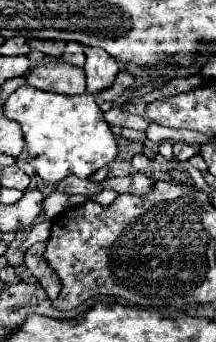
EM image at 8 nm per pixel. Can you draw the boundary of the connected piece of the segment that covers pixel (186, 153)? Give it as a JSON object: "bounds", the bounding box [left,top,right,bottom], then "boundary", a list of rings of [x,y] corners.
{"bounds":[174,143,198,161],"boundary":[[[174,143],[174,159],[178,159],[178,161],[186,161],[186,159],[190,159],[196,153],[198,153],[198,147],[196,145]]]}

